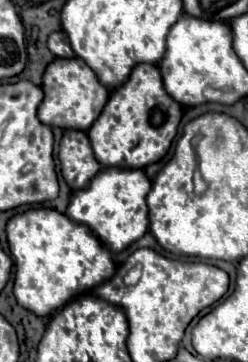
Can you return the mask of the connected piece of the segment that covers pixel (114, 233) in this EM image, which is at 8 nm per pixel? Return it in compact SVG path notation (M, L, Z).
M106 168L96 174L88 188L74 192L66 216L74 222L86 224L112 252L126 250L132 242L148 232L148 206L146 194L150 192L150 180L142 170Z

